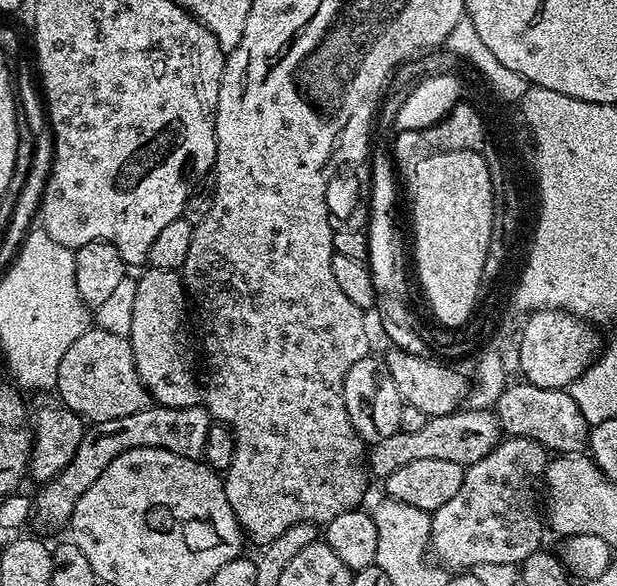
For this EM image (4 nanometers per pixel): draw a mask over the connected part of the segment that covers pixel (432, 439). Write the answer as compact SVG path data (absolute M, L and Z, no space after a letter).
M460 407L454 413L428 417L425 427L418 431L405 431L389 435L389 439L381 439L370 446L365 461L371 464L372 478L386 479L397 471L397 467L405 467L405 463L414 463L416 459L449 459L449 463L468 467L484 459L494 448L497 448L501 440L499 418L490 408L466 409Z

